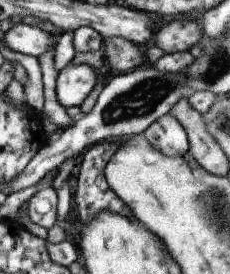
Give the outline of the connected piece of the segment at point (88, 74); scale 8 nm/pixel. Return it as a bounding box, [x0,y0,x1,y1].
[55,64,95,107]

